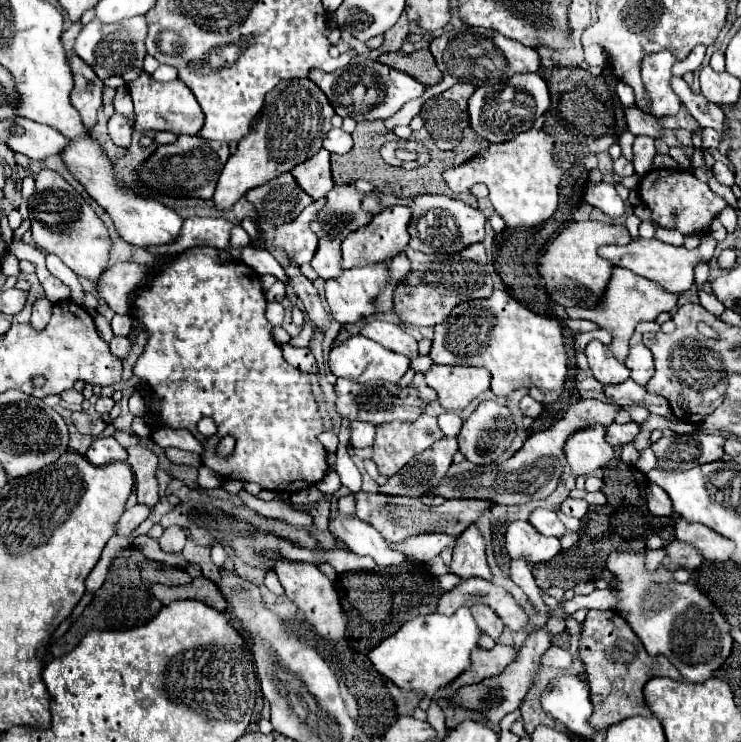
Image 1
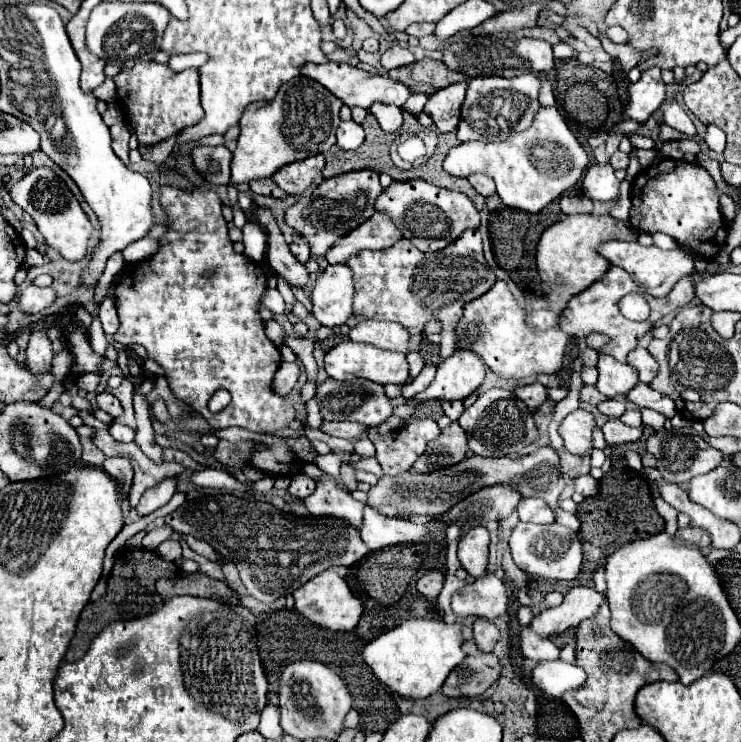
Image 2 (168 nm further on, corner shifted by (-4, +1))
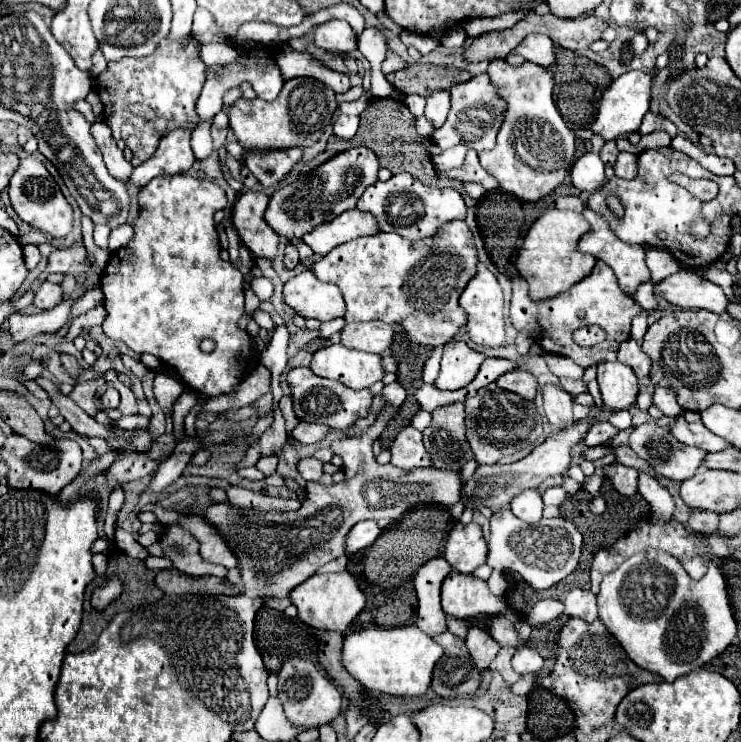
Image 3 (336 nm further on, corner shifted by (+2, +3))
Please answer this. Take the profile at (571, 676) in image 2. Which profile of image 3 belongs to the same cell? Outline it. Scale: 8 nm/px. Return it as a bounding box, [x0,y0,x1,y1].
[512,647,544,675]

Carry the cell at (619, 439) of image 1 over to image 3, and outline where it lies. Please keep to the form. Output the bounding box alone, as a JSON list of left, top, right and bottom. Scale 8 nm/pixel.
[584,421,618,447]

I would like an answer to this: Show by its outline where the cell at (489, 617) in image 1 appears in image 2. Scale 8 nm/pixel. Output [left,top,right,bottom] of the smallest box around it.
[474,619,500,653]

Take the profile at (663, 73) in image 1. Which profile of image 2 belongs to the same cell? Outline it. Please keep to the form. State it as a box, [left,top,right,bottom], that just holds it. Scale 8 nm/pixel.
[624,67,666,123]

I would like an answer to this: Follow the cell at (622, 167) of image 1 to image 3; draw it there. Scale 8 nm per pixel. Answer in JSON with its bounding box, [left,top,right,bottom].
[600,141,618,165]

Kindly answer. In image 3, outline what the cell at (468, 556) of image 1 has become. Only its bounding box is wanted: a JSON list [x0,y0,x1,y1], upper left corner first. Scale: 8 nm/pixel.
[444,523,486,573]

